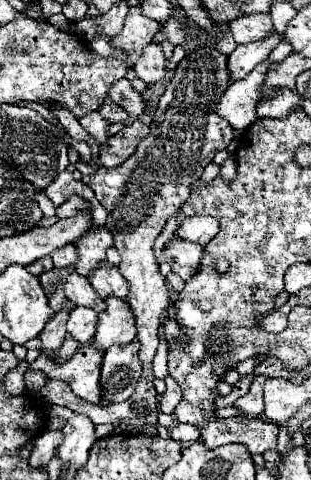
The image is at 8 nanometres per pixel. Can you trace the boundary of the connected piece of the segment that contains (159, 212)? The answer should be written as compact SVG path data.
M201 43L185 53L183 61L175 69L173 79L167 83L165 93L159 99L153 115L151 135L137 145L137 151L121 167L99 167L95 173L81 177L81 181L95 191L99 203L109 213L107 229L113 233L115 249L121 255L119 271L131 285L127 303L135 315L137 341L141 343L139 361L143 365L143 373L133 395L127 401L109 407L97 407L81 401L77 395L73 395L73 391L69 391L69 385L55 379L49 379L39 393L47 403L63 405L71 411L83 413L95 425L111 423L127 427L137 435L147 435L149 439L157 437L159 403L157 391L153 387L155 377L151 363L159 347L157 331L161 325L161 317L167 313L171 297L167 281L161 277L159 265L153 257L153 243L165 227L167 219L177 213L179 207L189 199L191 183L201 177L203 167L213 161L217 149L225 149L231 141L237 139L233 125L217 115L219 99L231 81L227 59L229 57L211 43Z

